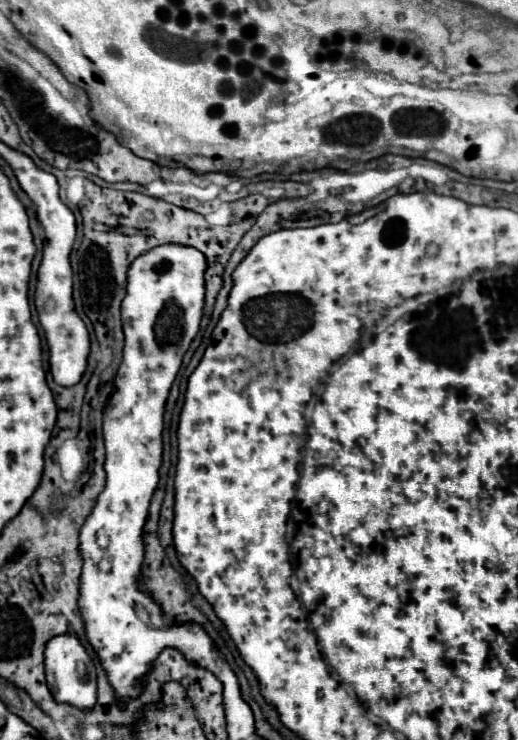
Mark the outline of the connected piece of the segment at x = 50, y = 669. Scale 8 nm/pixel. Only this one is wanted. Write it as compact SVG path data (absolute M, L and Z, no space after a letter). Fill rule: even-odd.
M59 634L47 642L45 674L47 674L47 686L57 702L73 704L77 708L91 708L95 704L95 692L97 692L95 666L75 634Z

